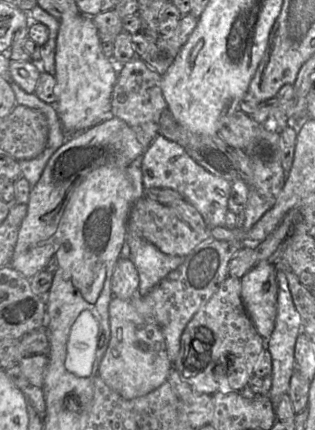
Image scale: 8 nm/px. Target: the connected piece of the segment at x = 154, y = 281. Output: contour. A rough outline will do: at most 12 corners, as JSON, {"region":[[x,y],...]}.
{"region":[[128,230],[138,292],[150,292],[185,257],[161,252]]}

